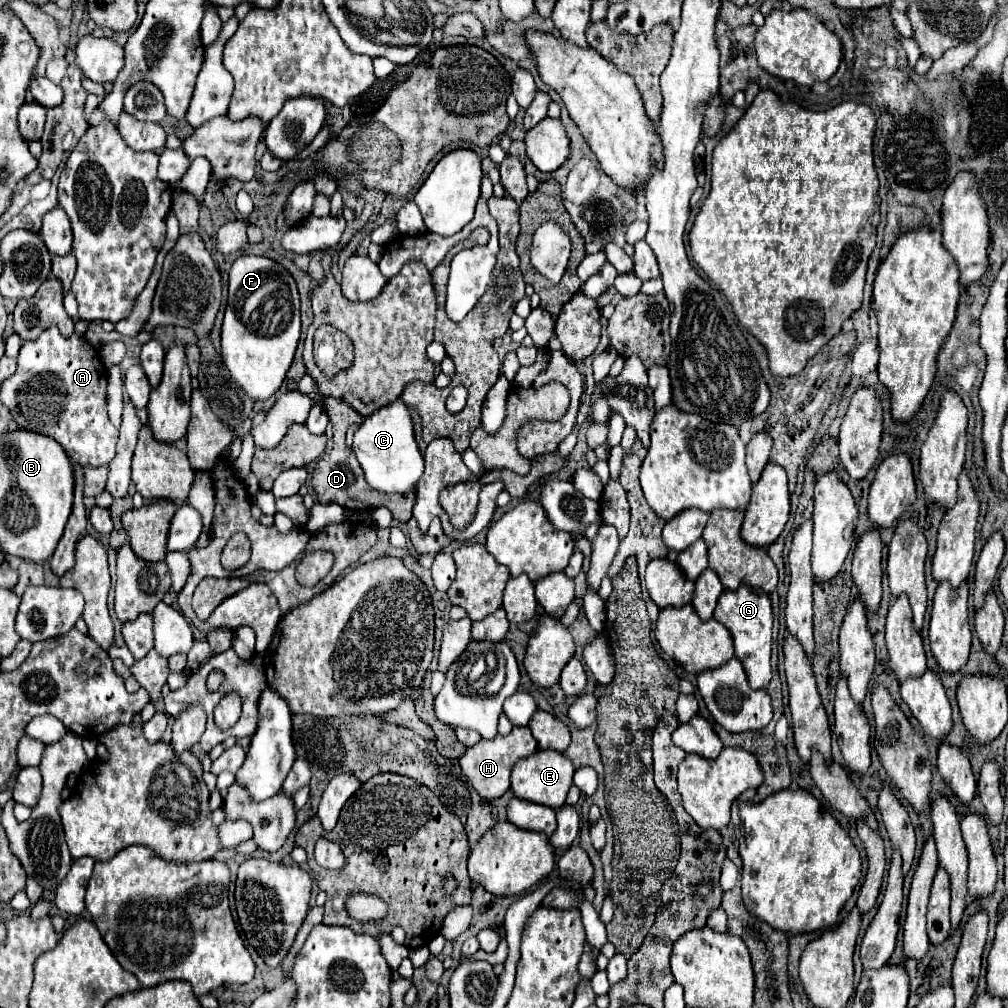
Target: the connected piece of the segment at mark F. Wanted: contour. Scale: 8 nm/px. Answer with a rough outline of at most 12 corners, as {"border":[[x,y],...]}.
{"border":[[264,256],[230,268],[222,358],[274,396],[300,340],[300,300]]}

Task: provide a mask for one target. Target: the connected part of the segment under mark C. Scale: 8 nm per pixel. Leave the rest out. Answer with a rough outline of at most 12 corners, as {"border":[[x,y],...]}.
{"border":[[402,398],[354,434],[352,450],[380,492],[414,490],[424,458]]}

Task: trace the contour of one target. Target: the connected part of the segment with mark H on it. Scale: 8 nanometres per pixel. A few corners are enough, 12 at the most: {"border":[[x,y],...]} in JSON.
{"border":[[528,728],[478,740],[460,768],[482,798],[510,788],[516,760],[538,750]]}

